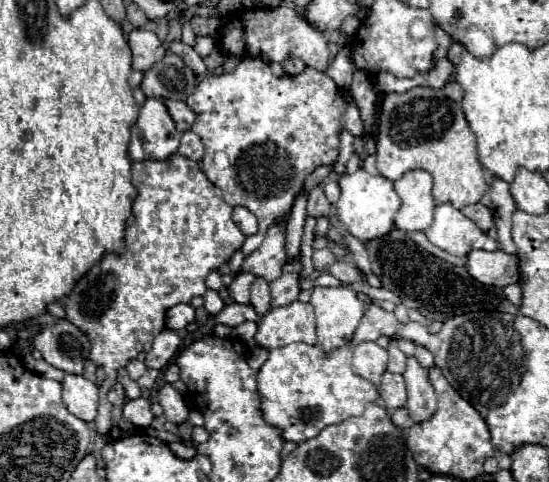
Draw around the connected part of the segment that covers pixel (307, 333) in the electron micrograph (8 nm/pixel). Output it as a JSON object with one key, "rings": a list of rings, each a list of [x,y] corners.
{"rings":[[[300,300],[278,306],[258,322],[256,340],[260,346],[272,350],[288,346],[292,342],[316,344],[316,326],[314,326],[314,308]]]}

